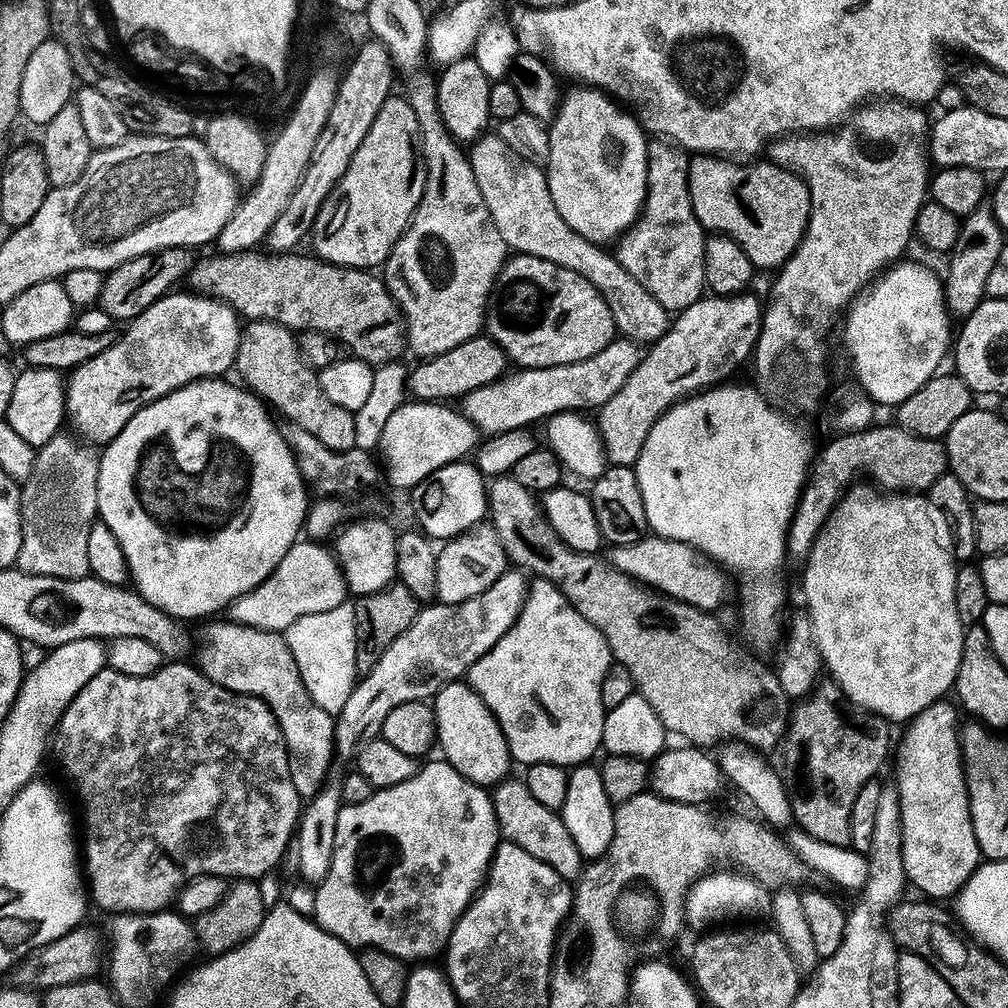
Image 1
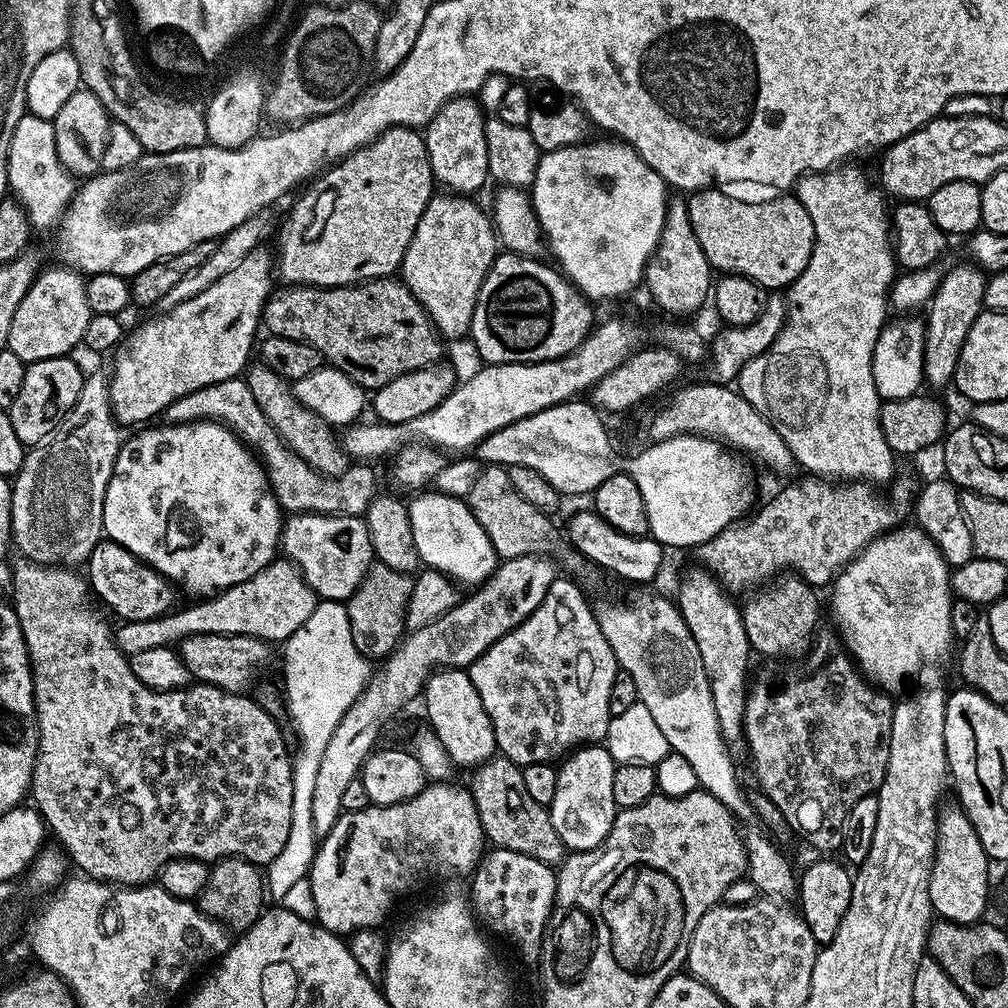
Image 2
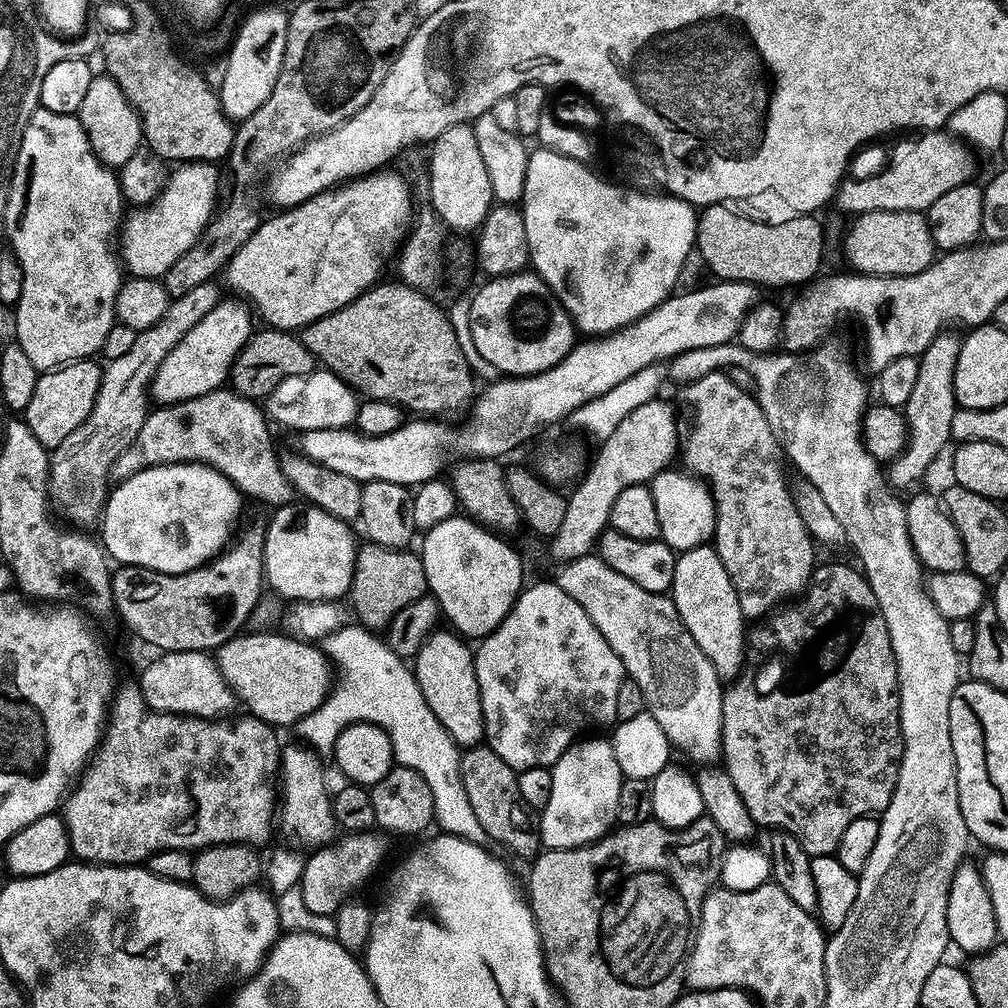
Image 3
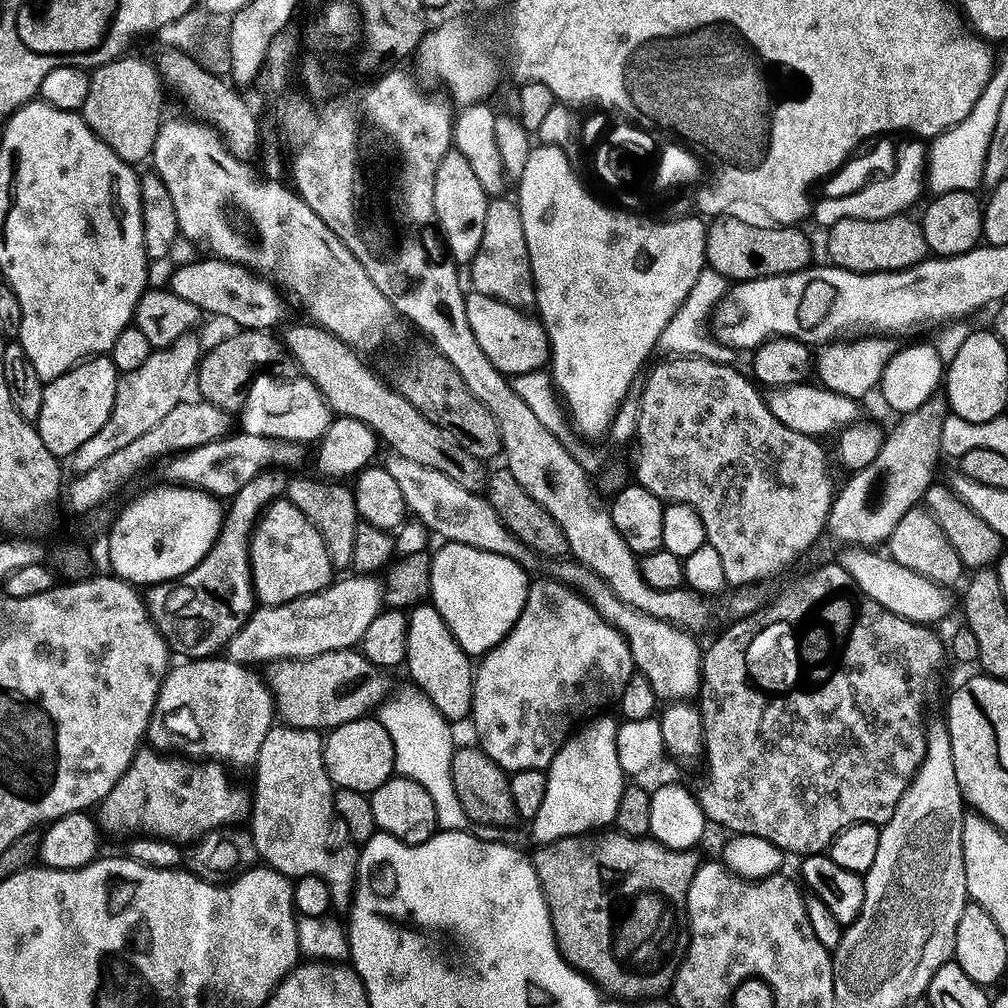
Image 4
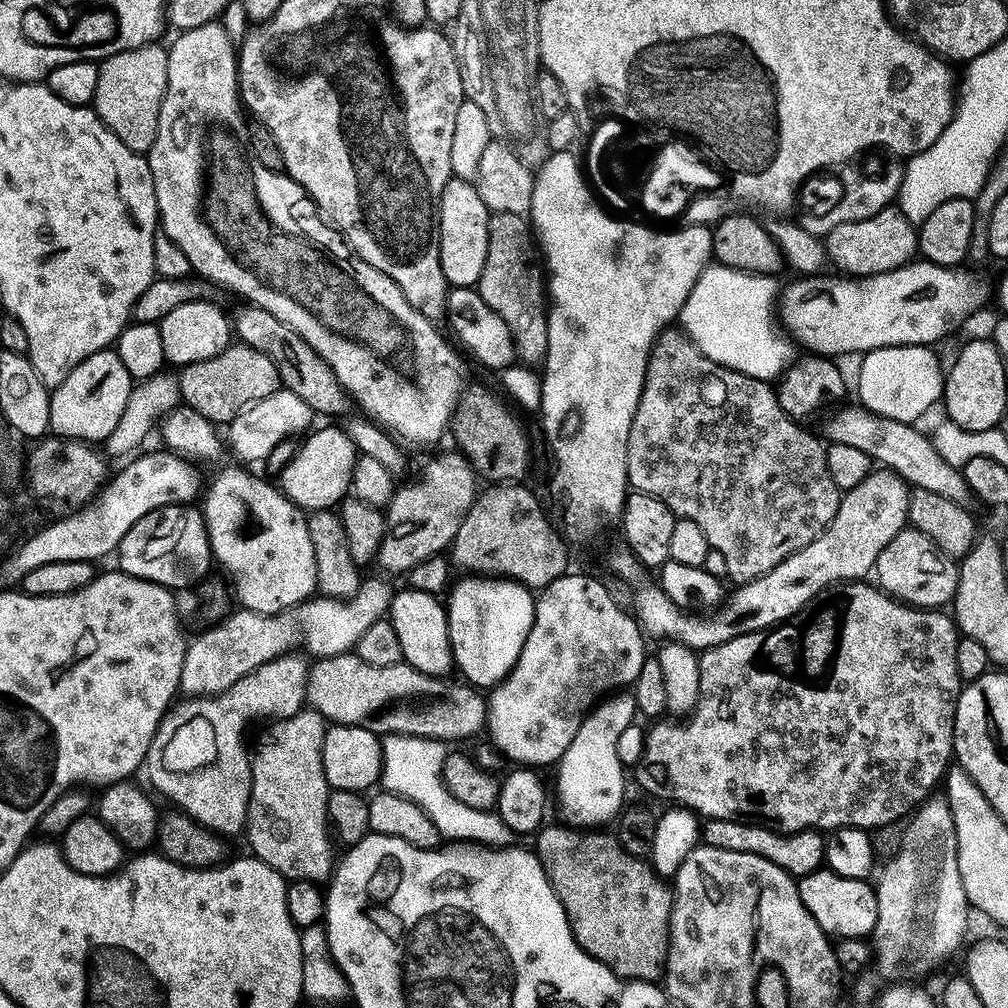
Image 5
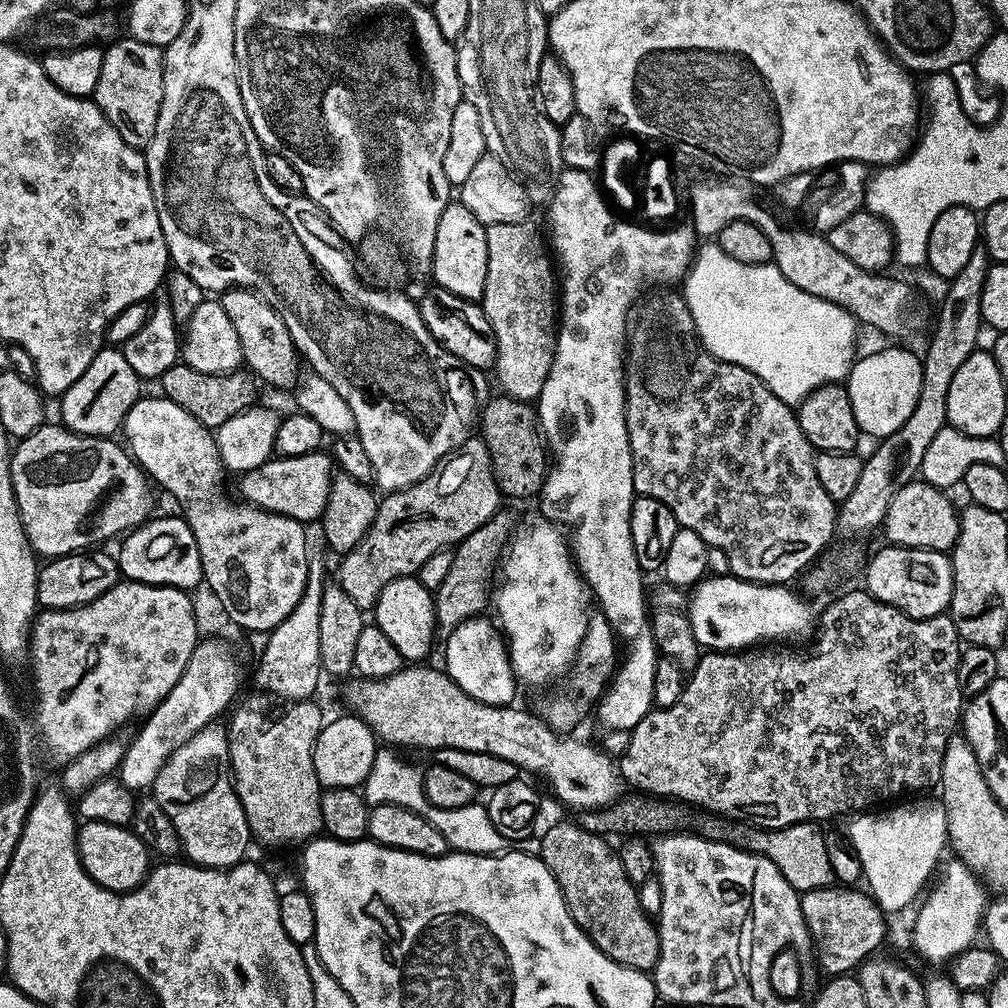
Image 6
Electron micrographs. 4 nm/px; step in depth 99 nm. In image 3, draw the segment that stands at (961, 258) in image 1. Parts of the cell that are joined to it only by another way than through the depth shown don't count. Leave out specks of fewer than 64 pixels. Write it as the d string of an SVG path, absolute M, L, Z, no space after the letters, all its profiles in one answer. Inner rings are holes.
M955 331L941 332L918 357L918 382L914 382L914 391L902 409L908 424L908 443L886 468L886 480L893 489L901 490L918 483L935 462L936 455L952 440L954 414L958 407L954 394L954 370L958 366L961 342L961 337L952 332Z

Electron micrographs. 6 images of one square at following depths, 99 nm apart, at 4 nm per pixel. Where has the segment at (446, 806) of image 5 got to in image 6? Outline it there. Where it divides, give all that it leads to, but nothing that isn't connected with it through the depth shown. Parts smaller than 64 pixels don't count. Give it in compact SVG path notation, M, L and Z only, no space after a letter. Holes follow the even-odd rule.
M412 764L402 765L400 776L369 775L363 782L362 791L369 805L397 804L420 813L448 839L449 849L483 856L495 856L509 847L509 840L502 838L502 834L494 830L494 822L490 822L490 814L486 810L472 812L473 810L453 810L433 806L424 793L424 773L419 767L416 769Z

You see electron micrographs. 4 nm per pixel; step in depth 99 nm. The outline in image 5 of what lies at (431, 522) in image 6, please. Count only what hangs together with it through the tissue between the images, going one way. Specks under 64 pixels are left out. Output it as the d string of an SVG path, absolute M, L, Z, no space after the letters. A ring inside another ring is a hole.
M451 451L430 461L417 480L404 485L401 483L395 489L392 500L386 505L386 527L374 561L375 567L380 567L384 572L407 574L414 566L426 562L430 557L441 555L451 545L453 538L458 534L458 526L464 521L464 515L470 511L478 495L478 477L472 463L464 457L463 452Z

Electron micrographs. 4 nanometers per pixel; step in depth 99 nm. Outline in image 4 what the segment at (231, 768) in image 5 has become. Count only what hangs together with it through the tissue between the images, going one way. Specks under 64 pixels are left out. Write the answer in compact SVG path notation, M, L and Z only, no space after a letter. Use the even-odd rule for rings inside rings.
M188 658L184 664L173 663L164 675L162 686L158 690L156 708L152 712L152 720L148 724L146 740L155 751L164 754L175 740L188 744L183 755L195 758L200 762L223 762L233 764L236 768L255 765L256 755L266 742L266 734L274 726L277 719L276 703L272 701L272 692L268 689L268 681L255 671L255 667L240 664L229 658Z

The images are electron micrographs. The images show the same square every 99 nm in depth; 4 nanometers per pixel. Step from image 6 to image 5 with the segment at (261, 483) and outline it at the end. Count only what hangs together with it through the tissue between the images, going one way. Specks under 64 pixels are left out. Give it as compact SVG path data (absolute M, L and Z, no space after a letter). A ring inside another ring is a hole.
M343 427L314 432L303 437L304 444L302 440L292 461L278 473L278 487L298 507L308 512L323 512L335 509L349 495L358 451Z

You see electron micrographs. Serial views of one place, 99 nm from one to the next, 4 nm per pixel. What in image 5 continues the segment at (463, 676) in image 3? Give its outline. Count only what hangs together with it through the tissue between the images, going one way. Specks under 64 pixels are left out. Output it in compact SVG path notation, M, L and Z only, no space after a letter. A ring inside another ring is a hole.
M411 586L405 589L405 592L397 591L393 595L390 607L394 631L398 633L398 642L402 642L403 663L427 676L447 677L447 672L453 671L454 661L445 605L441 601L439 604L433 593L419 592Z

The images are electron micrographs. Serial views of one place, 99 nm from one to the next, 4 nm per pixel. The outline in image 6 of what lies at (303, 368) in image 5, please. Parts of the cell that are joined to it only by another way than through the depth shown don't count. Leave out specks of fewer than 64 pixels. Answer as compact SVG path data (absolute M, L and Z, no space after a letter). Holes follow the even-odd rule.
M233 286L227 292L219 293L218 299L222 310L226 310L231 324L234 325L234 331L238 333L238 342L242 342L242 354L247 371L257 381L265 380L276 388L291 389L298 380L298 353L286 322L282 322L280 315L251 288Z

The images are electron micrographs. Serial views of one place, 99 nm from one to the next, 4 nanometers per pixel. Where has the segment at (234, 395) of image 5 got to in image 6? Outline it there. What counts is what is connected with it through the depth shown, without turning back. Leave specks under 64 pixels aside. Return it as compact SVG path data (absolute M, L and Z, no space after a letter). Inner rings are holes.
M177 362L158 378L164 398L182 406L192 417L198 418L210 430L219 428L222 423L243 412L255 403L257 385L253 377L244 370L228 372L226 375L208 375L194 371L183 362Z

